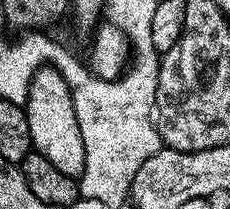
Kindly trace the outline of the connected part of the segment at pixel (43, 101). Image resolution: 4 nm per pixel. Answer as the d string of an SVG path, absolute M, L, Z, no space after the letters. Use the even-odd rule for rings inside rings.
M46 64L33 73L29 81L29 94L23 103L27 124L31 124L33 150L47 156L63 176L80 179L87 164L87 148L83 148L83 132L79 132L79 120L73 107L73 93L67 80L56 65Z

